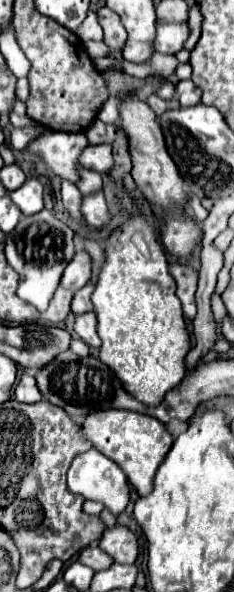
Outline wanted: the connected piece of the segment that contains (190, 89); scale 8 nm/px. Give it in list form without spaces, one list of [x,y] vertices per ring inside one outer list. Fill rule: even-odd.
[[[192,80],[178,82],[176,94],[178,94],[182,106],[196,106],[200,102],[200,98],[202,98],[202,90]]]

